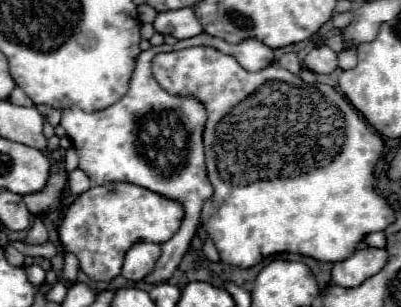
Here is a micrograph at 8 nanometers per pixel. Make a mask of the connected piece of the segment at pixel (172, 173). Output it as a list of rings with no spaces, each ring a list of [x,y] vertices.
[[[201,32],[195,38],[179,40],[173,46],[163,44],[141,52],[139,58],[135,60],[131,86],[119,102],[97,112],[83,112],[81,108],[65,108],[61,118],[61,126],[67,130],[67,136],[73,140],[73,146],[79,154],[79,168],[89,176],[93,184],[131,182],[161,196],[179,200],[183,204],[185,216],[181,228],[171,240],[161,244],[161,258],[155,264],[155,270],[147,274],[147,278],[143,278],[143,282],[147,284],[167,282],[171,278],[173,270],[179,266],[195,234],[203,202],[213,194],[205,170],[205,154],[201,138],[207,120],[203,104],[197,102],[195,98],[181,98],[165,92],[151,74],[151,60],[155,54],[169,50],[183,50],[189,46],[211,46],[223,54],[233,56],[245,70],[261,70],[273,62],[273,50],[253,38],[243,40],[239,44],[229,44],[221,38]]]

